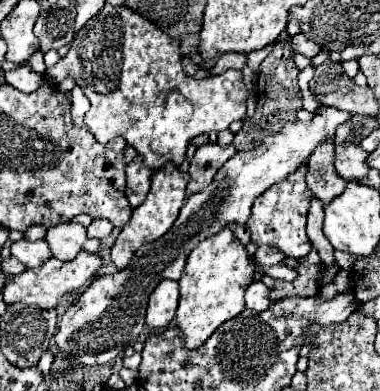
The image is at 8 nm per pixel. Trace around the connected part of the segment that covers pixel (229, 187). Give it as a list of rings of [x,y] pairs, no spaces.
[[[322,107],[312,121],[286,123],[280,133],[266,137],[260,147],[252,151],[240,151],[232,159],[228,159],[224,167],[218,169],[214,181],[206,189],[186,199],[176,223],[164,237],[142,245],[126,269],[114,275],[98,277],[80,295],[80,299],[66,309],[60,321],[60,329],[54,335],[56,347],[68,355],[74,355],[76,361],[80,361],[82,365],[104,365],[124,353],[124,349],[136,341],[144,327],[148,297],[158,285],[158,281],[178,281],[186,257],[196,247],[196,243],[216,235],[228,223],[244,225],[250,217],[254,199],[260,197],[274,183],[294,173],[302,163],[306,163],[320,141],[334,139],[336,127],[348,117],[350,113],[346,111]]]

